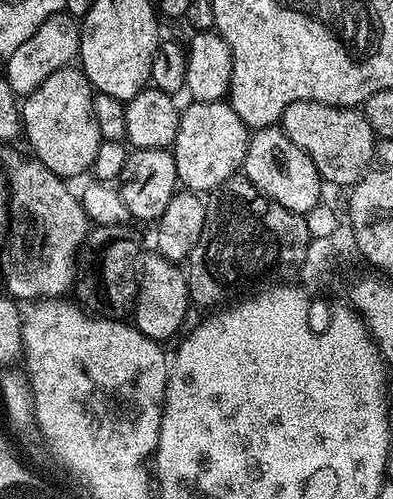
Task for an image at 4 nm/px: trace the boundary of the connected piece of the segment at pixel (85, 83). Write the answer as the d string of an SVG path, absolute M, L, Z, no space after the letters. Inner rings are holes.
M69 65L52 73L46 81L42 81L38 89L34 89L22 99L20 118L26 139L28 135L28 143L32 146L31 154L39 159L42 165L46 165L50 173L60 176L65 181L72 181L75 175L80 175L83 171L91 172L94 157L98 153L98 145L102 141L98 129L98 117L94 117L93 94L92 82L85 77L84 72L79 66Z

